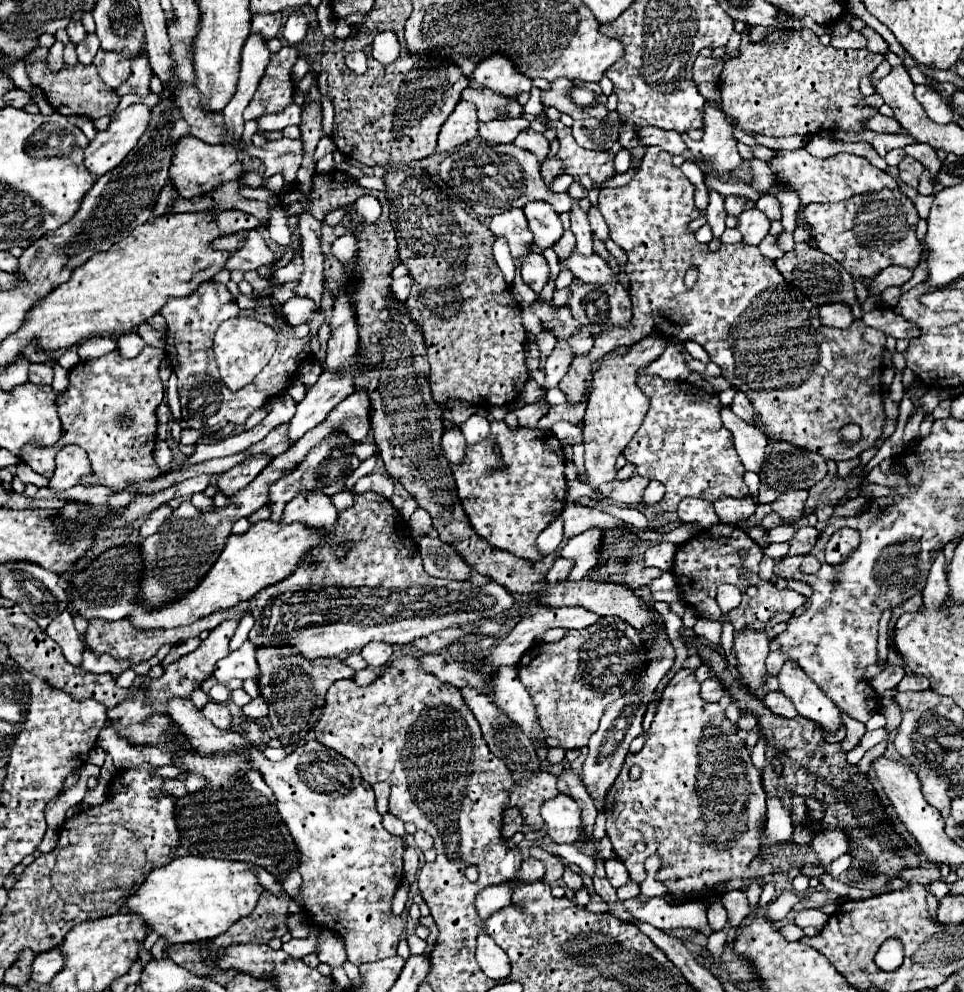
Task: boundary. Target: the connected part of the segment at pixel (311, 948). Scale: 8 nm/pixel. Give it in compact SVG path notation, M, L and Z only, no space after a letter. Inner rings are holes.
M312 929L312 935L306 939L290 939L282 945L282 951L286 951L294 959L302 959L304 955L316 951L316 935L318 933L320 933L320 929Z

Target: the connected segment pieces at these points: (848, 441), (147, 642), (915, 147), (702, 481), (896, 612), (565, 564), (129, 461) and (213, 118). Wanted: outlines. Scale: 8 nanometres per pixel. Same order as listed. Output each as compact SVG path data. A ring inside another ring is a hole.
M844 425L842 427L842 433L840 433L840 437L842 437L842 445L854 445L858 439L860 439L860 427L858 425Z
M240 605L240 607L233 607L229 610L222 612L216 612L206 619L202 619L200 623L196 625L190 625L190 629L166 629L166 631L146 631L146 629L136 629L130 625L128 619L122 619L122 621L104 621L104 619L92 619L88 623L88 629L86 629L86 643L88 647L92 647L96 653L110 653L112 657L116 659L130 659L134 663L140 663L140 661L146 661L150 657L156 655L156 651L166 645L166 643L178 643L186 637L196 637L200 631L204 629L214 629L220 621L228 619L228 617L242 617L242 613L246 611L246 605Z
M912 143L912 145L904 147L904 153L914 157L914 159L918 159L924 167L928 167L930 173L932 173L932 179L936 177L938 169L940 169L940 161L936 157L936 149L934 147L930 147L926 143Z
M650 376L650 383L642 386L642 391L650 399L650 409L638 433L632 437L632 441L624 449L624 455L630 463L636 465L636 473L640 473L646 479L658 479L666 485L666 493L662 497L662 511L676 511L678 503L684 497L698 497L706 501L716 501L722 495L738 497L738 499L746 497L748 487L744 483L744 469L734 451L730 431L720 421L718 397L700 395L686 381L664 381L662 383L662 379L657 376Z
M917 593L913 597L908 599L905 603L900 604L892 609L892 621L890 621L890 633L888 633L888 635L892 635L892 629L894 629L894 625L896 625L896 621L898 621L898 617L900 617L902 613L917 612L922 605L922 594Z
M560 557L560 559L552 565L552 569L546 573L546 583L548 583L548 585L556 585L558 581L564 581L564 579L568 577L572 565L574 565L572 559L564 559L564 557Z
M146 345L134 359L122 359L118 353L80 361L70 369L70 385L56 399L62 419L62 437L52 447L26 445L22 459L40 475L52 477L54 457L64 445L78 445L88 453L94 477L84 479L84 485L108 485L114 491L124 489L128 481L146 481L160 475L152 451L156 441L156 407L162 403L164 387L160 385L158 367L164 359L164 349Z
M192 85L178 87L176 103L182 111L182 117L190 125L190 133L210 145L222 143L222 131L224 131L224 119L222 113L204 111L200 105L200 93Z

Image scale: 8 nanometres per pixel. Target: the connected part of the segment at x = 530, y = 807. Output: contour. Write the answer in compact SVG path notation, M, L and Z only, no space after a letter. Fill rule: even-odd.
M536 771L514 775L514 779L518 781L518 787L514 793L510 793L510 807L522 809L526 823L542 829L544 821L540 817L540 805L558 795L556 777L544 771Z

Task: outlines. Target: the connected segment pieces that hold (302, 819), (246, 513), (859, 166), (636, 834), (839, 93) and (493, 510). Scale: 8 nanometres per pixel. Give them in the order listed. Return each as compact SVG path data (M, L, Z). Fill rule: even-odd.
M314 739L294 747L284 761L270 761L258 749L250 749L248 759L252 769L260 771L266 785L274 791L280 817L298 847L298 869L302 873L300 897L304 909L312 917L312 923L338 933L344 939L348 961L354 965L396 955L404 923L400 917L392 915L390 907L394 893L402 883L402 855L406 851L406 839L392 835L382 827L382 815L376 809L374 791L366 781L362 781L358 767Z
M264 469L246 489L230 497L230 503L226 507L214 507L214 511L206 515L202 511L198 513L198 509L190 501L184 501L178 509L174 509L172 517L164 521L158 533L146 537L140 545L144 555L144 567L146 567L142 593L140 593L142 601L148 605L162 605L192 589L208 573L210 565L218 559L230 535L230 529L238 521L238 517L250 517L256 509L266 505L270 497L270 485L276 479L280 479L280 475L286 475L286 473L290 473L290 469L284 469L284 471Z
M804 147L792 149L792 151L776 149L774 153L776 155L768 161L768 165L776 175L776 181L788 185L800 197L800 207L806 207L808 203L838 203L838 201L850 199L854 195L880 191L884 187L904 193L904 189L898 185L896 177L892 177L886 171L876 169L864 157L858 157L852 153L836 153L826 159L818 159L818 157L810 155Z
M682 669L678 671L670 683L664 687L660 705L658 705L658 713L650 725L650 729L646 731L646 743L638 753L628 753L626 755L626 763L618 775L618 779L612 783L612 787L606 793L606 803L604 803L604 813L606 813L606 833L612 841L614 853L616 857L626 865L630 877L634 881L642 881L646 877L646 869L644 869L644 861L650 855L658 855L662 859L662 867L656 873L658 881L678 881L678 879L686 879L686 899L692 901L702 901L702 903L710 903L716 895L718 895L718 887L722 883L726 883L732 877L742 877L744 869L748 867L748 863L760 853L760 843L762 843L762 831L764 831L764 823L766 823L766 793L762 789L760 783L760 771L754 767L752 759L750 759L750 751L746 749L746 745L742 743L744 739L738 735L738 729L726 719L724 711L720 709L718 703L706 703L700 699L700 683L694 679L694 671L692 669ZM638 765L642 769L642 775L638 779L630 779L630 767Z
M746 25L740 43L740 55L724 61L718 89L722 93L722 109L738 121L738 127L746 133L760 133L766 137L790 137L790 135L816 135L820 131L862 131L876 107L860 105L864 95L860 93L860 79L870 75L884 57L866 49L826 49L810 29L770 35L758 43L750 39L750 25Z
M492 421L492 431L494 435L488 435L484 441L468 445L464 463L454 469L458 497L470 517L470 525L482 539L516 557L540 561L542 557L534 541L538 533L560 515L566 501L566 459L562 445L552 431L508 429L504 421ZM496 439L502 451L500 459L494 455ZM502 465L508 469L502 471Z

